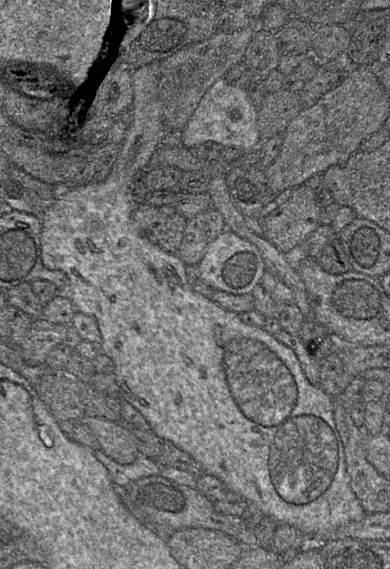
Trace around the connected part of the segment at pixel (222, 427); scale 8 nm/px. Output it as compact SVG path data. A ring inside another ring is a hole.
M152 62L143 66L140 66L139 68L135 69L132 71L132 85L133 85L133 101L132 101L132 109L133 109L133 120L129 124L128 132L126 134L126 137L124 141L121 143L121 150L118 154L118 157L115 161L115 164L110 172L110 174L107 176L105 180L99 183L87 183L87 184L80 184L78 186L68 188L67 190L61 190L59 191L58 194L58 199L54 202L54 204L46 211L44 212L40 217L41 222L42 222L42 234L41 234L41 248L42 248L42 261L43 264L46 268L50 270L59 270L64 272L67 277L68 277L68 289L66 293L60 293L60 294L65 294L67 297L70 299L72 302L76 312L80 312L89 316L92 316L96 319L98 328L101 333L101 343L100 347L102 350L102 353L106 354L108 357L110 357L114 364L115 364L115 377L116 381L121 388L121 397L124 398L126 401L128 401L134 408L136 408L143 416L144 418L148 421L150 425L150 430L156 434L159 438L161 438L163 441L170 441L172 444L174 444L177 448L183 450L184 452L188 453L199 465L199 467L202 470L202 474L208 474L217 477L219 480L221 480L229 489L234 491L235 493L241 495L243 498L245 498L248 502L253 502L255 503L261 512L263 513L263 516L268 516L273 518L277 524L288 524L296 527L300 531L303 532L303 534L306 537L312 538L312 541L310 542L318 542L322 543L325 542L329 539L334 538L334 532L341 526L354 522L354 521L360 521L362 520L365 515L367 514L365 510L363 509L362 505L360 504L359 500L357 499L355 493L351 489L350 486L350 477L346 471L346 462L345 462L345 454L344 454L344 447L342 444L341 437L337 431L335 421L334 421L334 398L331 398L328 396L319 385L312 385L308 379L306 378L301 364L295 354L295 352L287 347L286 345L280 343L274 335L269 334L266 332L263 328L254 326L254 325L249 325L244 323L241 319L239 314L235 312L228 311L224 309L223 307L219 306L215 302L213 302L211 299L204 297L203 295L195 292L191 286L189 285L187 275L186 275L186 265L184 262L180 259L178 255L175 254L169 254L160 249L159 247L153 245L152 243L148 242L145 240L137 231L135 228L133 222L132 222L132 213L134 211L134 208L136 207L134 205L134 194L133 194L133 179L134 176L141 170L145 170L148 167L151 166L152 163L152 157L154 156L156 150L160 146L160 139L162 137L162 132L164 130L164 123L163 123L163 103L159 98L158 95L158 83L160 79L160 62Z

